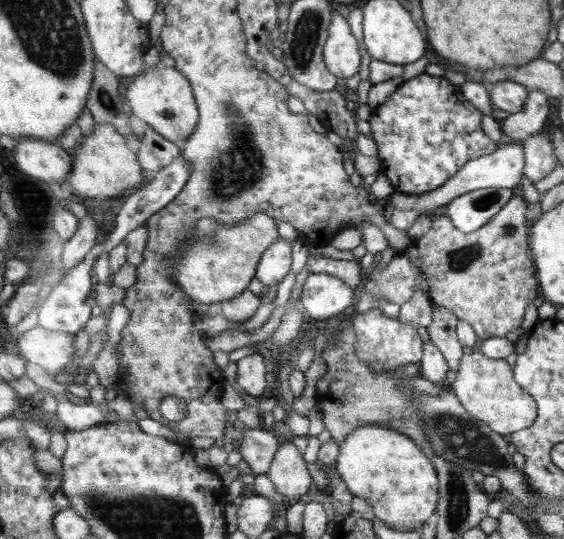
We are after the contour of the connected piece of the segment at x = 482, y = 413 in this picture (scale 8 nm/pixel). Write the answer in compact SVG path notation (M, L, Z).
M479 350L463 354L457 377L448 384L463 407L476 419L484 421L494 432L507 437L530 428L537 417L537 404L514 380L513 367L505 359L488 358Z

